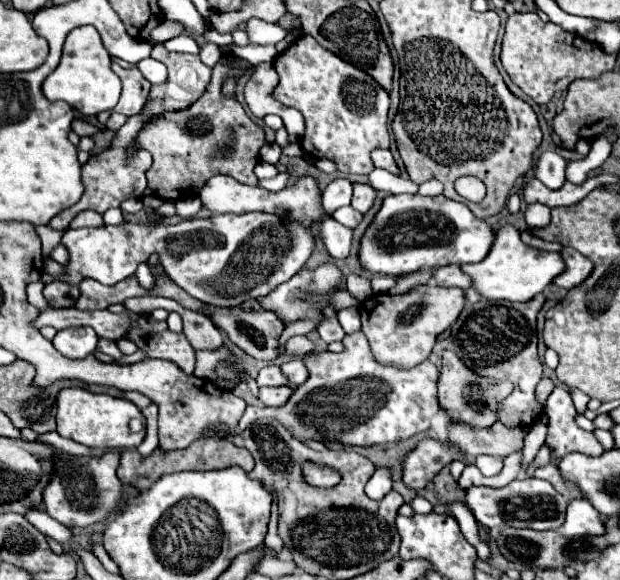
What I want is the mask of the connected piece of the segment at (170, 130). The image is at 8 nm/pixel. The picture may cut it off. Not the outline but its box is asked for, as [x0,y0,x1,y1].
[127,63,265,199]

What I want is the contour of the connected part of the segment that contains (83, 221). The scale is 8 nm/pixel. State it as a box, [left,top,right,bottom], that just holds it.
[70,211,103,229]

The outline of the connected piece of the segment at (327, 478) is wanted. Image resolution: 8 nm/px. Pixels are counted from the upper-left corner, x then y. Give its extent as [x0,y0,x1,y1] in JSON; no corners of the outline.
[303,463,339,487]

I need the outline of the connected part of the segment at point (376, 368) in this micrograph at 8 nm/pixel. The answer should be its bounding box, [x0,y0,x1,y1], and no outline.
[239,333,441,445]

